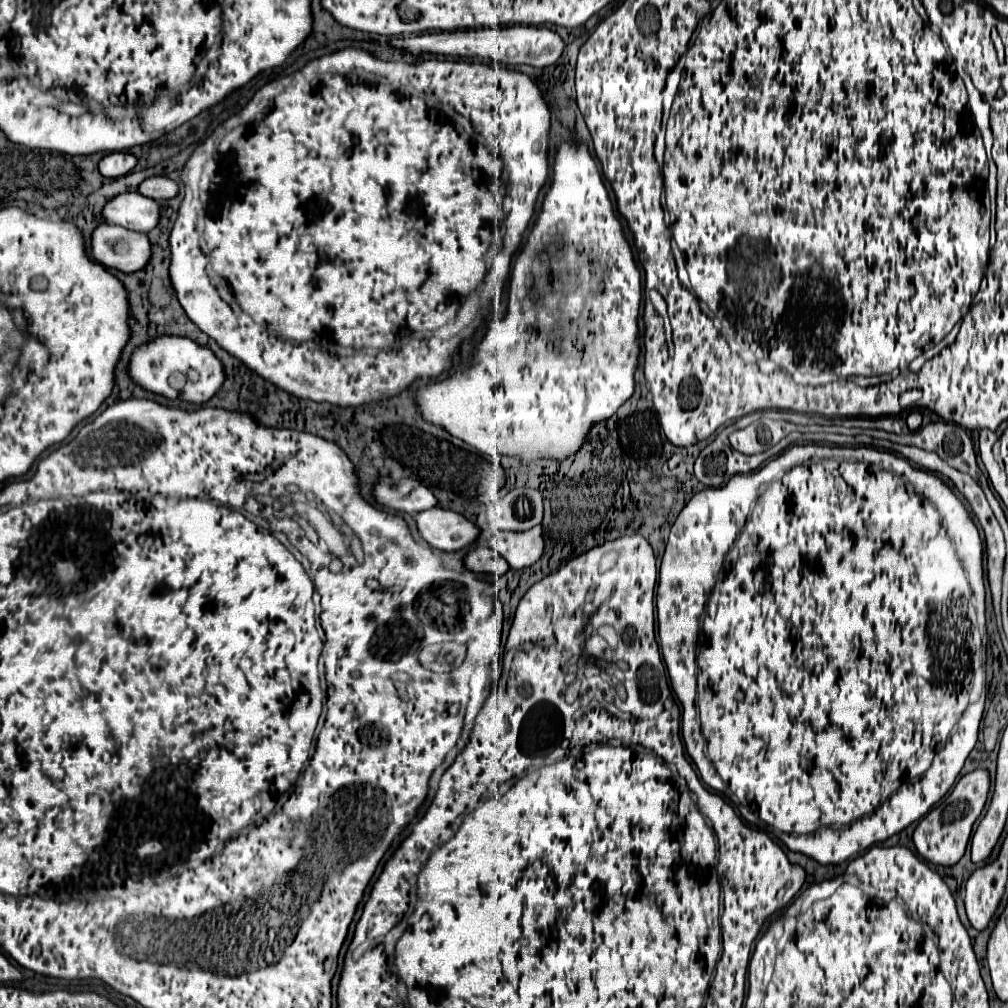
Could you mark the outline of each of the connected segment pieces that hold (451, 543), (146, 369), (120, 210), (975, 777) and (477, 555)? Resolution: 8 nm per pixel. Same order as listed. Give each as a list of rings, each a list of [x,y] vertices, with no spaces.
[[[440,507],[418,513],[416,523],[424,541],[440,551],[460,551],[480,537],[480,529],[472,521]]]
[[[156,337],[152,343],[136,349],[130,363],[130,375],[140,387],[152,393],[160,393],[172,401],[184,399],[194,405],[206,403],[226,379],[220,359],[210,349],[184,337]]]
[[[142,193],[116,195],[104,207],[104,221],[110,225],[122,225],[132,231],[152,231],[160,221],[162,205],[156,199]]]
[[[974,769],[974,771],[966,773],[954,785],[950,795],[946,795],[918,823],[912,839],[914,839],[914,845],[920,853],[920,857],[934,863],[934,865],[942,865],[942,867],[956,865],[962,859],[962,855],[966,853],[966,845],[968,845],[968,839],[970,839],[970,833],[972,833],[972,825],[982,815],[988,793],[990,793],[990,773],[988,773],[988,769]]]
[[[476,547],[466,557],[466,567],[476,573],[496,573],[504,575],[510,567],[508,563],[490,547]]]

